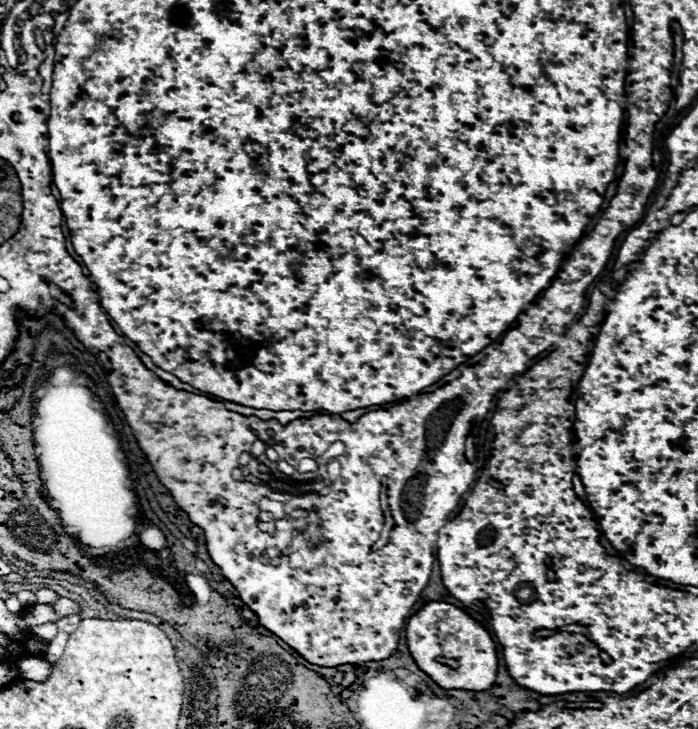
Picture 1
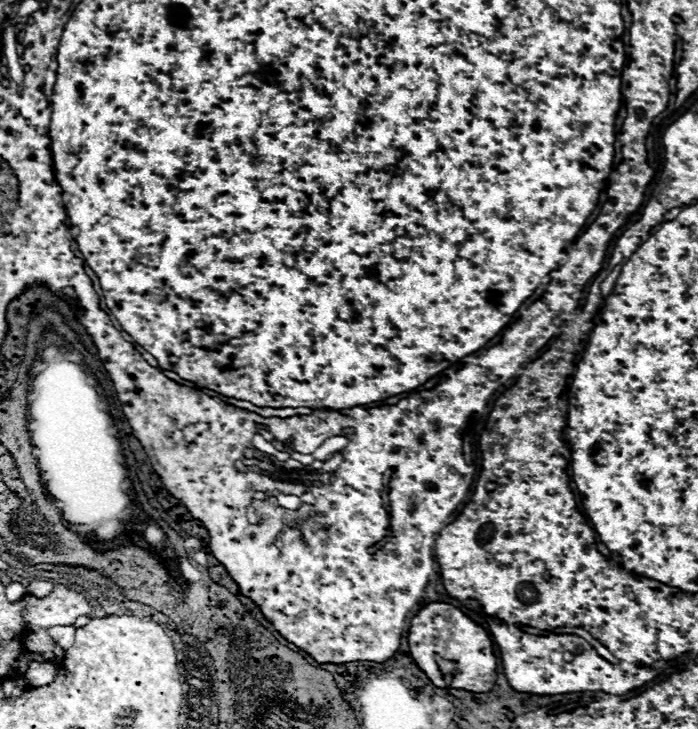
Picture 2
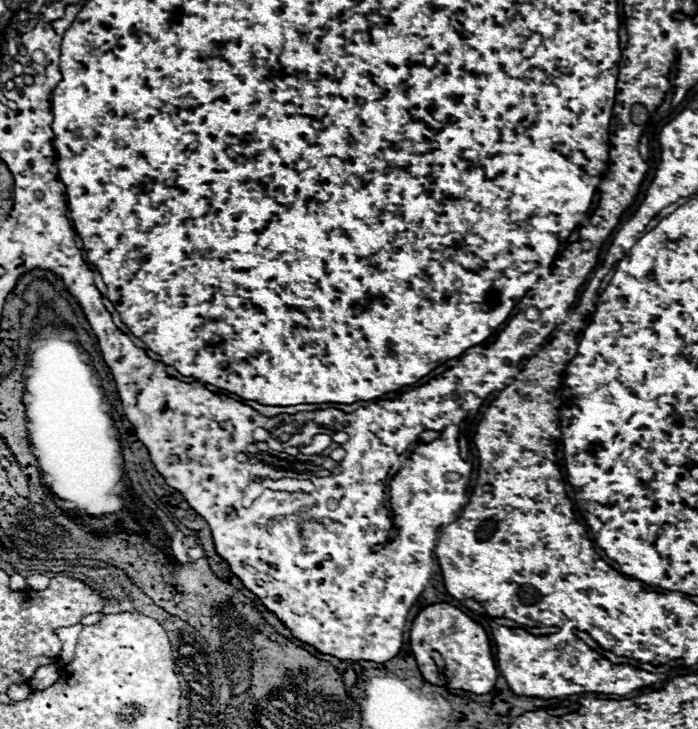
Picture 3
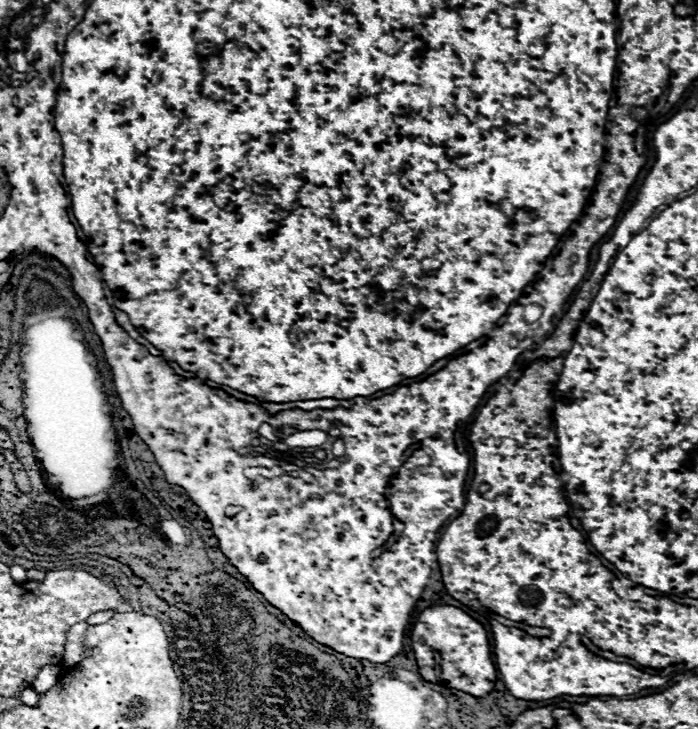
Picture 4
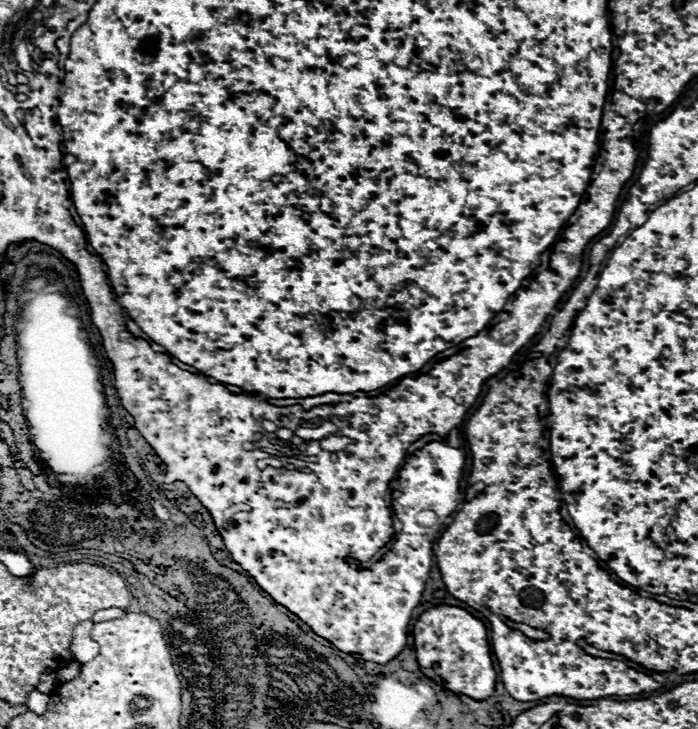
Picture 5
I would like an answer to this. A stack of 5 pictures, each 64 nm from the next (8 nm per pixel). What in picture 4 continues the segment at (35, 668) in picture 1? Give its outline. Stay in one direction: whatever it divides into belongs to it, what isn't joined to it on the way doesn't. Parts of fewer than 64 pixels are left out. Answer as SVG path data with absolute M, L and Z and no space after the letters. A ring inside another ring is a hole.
M44 666L38 672L38 676L36 676L34 684L32 684L32 690L40 692L40 694L48 692L58 682L58 676L60 676L60 668L58 666Z

